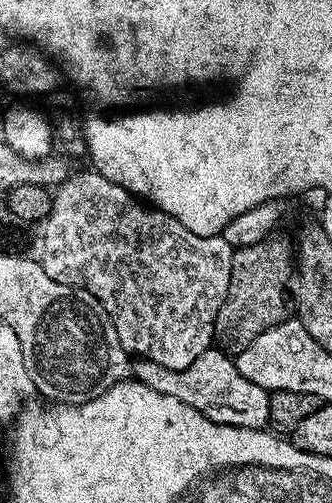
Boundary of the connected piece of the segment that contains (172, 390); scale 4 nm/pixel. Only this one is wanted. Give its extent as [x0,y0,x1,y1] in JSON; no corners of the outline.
[134,347,269,429]

